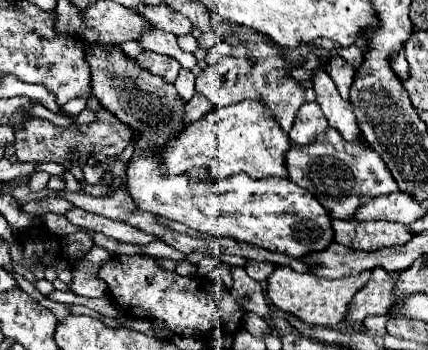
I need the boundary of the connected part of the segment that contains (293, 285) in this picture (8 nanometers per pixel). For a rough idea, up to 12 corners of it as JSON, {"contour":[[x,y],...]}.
{"contour":[[276,266],[268,298],[312,326],[336,328],[370,274],[338,280]]}

